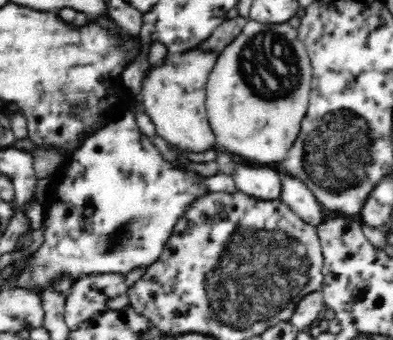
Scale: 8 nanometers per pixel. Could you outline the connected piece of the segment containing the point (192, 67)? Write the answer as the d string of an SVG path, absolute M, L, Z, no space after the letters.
M186 52L168 60L168 64L176 66L162 66L152 68L144 78L142 94L144 94L144 108L146 114L155 124L155 135L168 141L182 152L204 152L216 150L215 134L207 120L204 104L204 88L210 76L210 70L216 62L216 54L212 52Z

